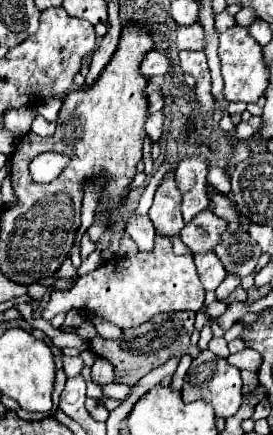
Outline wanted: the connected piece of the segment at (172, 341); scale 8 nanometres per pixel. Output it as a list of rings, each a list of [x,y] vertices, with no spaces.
[[[186,312],[158,314],[156,318],[150,318],[148,322],[144,322],[144,326],[122,330],[120,338],[106,340],[106,338],[94,336],[88,346],[96,356],[106,358],[114,366],[114,382],[134,386],[152,368],[162,366],[172,356],[180,356],[180,348],[184,348],[184,336],[186,336],[184,324],[186,324]]]

